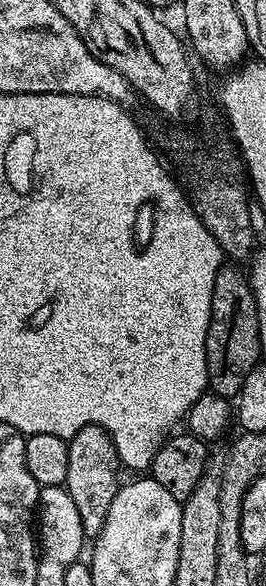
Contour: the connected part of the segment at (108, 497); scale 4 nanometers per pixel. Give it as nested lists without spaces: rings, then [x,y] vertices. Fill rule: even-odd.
[[[86,425],[77,431],[68,441],[69,475],[65,488],[77,507],[77,515],[81,517],[81,527],[88,538],[99,536],[101,527],[105,527],[105,515],[109,515],[109,507],[117,495],[121,484],[121,466],[119,456],[109,439],[109,435],[101,427]]]

